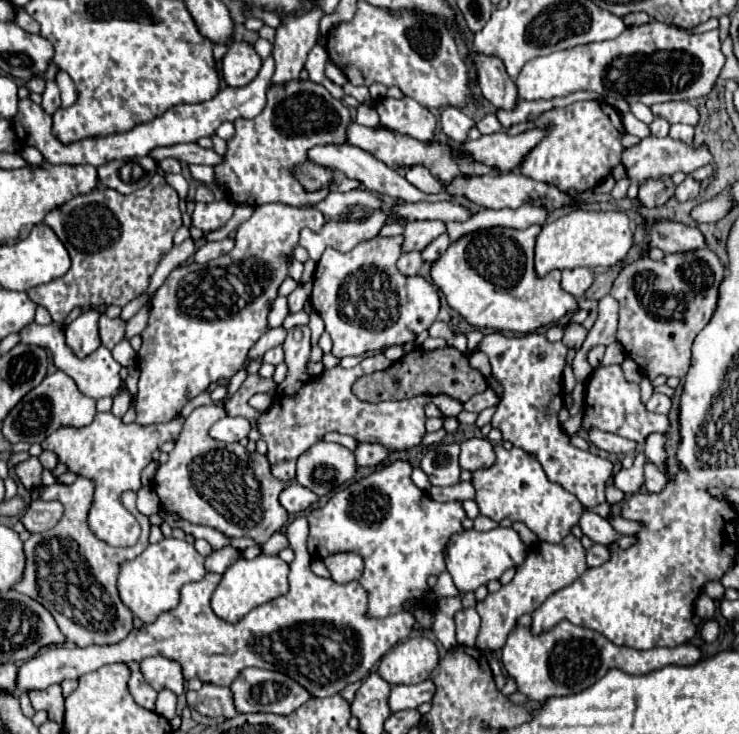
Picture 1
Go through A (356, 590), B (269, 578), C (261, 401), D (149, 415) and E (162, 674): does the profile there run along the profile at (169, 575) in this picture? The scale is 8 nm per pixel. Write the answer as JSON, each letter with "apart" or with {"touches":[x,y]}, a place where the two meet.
{"A":{"touches":[178,601]},"B":"apart","C":"apart","D":"apart","E":"apart"}

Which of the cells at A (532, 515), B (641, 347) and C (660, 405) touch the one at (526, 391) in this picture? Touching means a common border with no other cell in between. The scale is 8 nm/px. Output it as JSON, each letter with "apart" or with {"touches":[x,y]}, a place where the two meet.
{"A":{"touches":[548,477]},"B":"apart","C":"apart"}

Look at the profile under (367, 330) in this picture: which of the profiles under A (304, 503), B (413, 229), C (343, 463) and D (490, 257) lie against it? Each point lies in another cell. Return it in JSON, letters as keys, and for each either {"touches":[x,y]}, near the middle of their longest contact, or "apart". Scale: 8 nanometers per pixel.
{"A":"apart","B":{"touches":[400,245]},"C":"apart","D":{"touches":[437,289]}}

